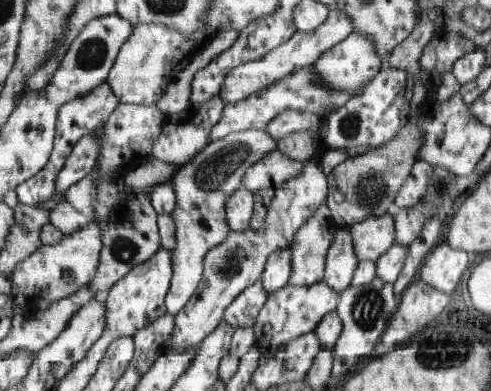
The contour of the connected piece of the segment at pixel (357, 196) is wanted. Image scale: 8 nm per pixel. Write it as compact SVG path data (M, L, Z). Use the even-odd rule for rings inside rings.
M409 119L404 128L385 145L370 147L362 155L350 156L339 164L328 176L330 189L326 202L338 224L342 227L351 226L395 211L395 200L410 175L411 167L418 161L421 146L421 130L413 119Z

